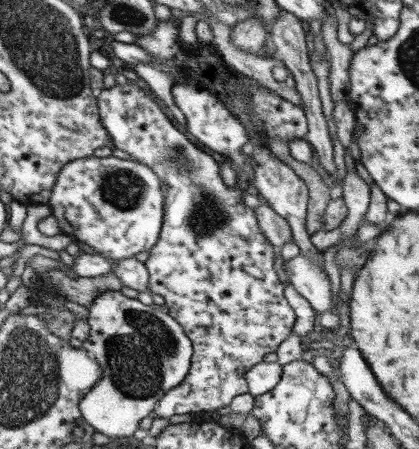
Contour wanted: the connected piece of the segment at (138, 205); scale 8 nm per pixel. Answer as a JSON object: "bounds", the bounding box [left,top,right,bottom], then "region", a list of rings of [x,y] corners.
{"bounds":[48,155,164,261],"region":[[[92,155],[68,162],[62,169],[48,205],[52,215],[60,222],[60,232],[64,232],[64,238],[88,244],[103,257],[118,261],[149,251],[156,244],[163,223],[164,192],[162,182],[152,167],[132,158],[120,159],[113,155],[100,158]]]}

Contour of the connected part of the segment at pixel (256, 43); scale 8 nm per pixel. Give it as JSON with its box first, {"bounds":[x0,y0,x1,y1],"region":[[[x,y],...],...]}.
{"bounds":[231,18,267,55],"region":[[[248,18],[232,28],[231,44],[236,49],[257,55],[267,43],[266,24],[258,18]]]}

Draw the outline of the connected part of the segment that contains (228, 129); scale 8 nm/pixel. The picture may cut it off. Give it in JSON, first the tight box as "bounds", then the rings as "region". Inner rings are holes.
{"bounds":[171,85,250,165],"region":[[[174,85],[171,89],[174,103],[186,116],[186,128],[204,145],[222,155],[229,156],[234,162],[246,165],[247,156],[240,152],[244,144],[248,144],[250,136],[246,127],[233,115],[229,108],[216,96],[193,85]]]}

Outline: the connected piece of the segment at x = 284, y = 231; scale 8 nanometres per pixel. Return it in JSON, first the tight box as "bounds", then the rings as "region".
{"bounds":[253,201,293,249],"region":[[[265,201],[262,202],[262,205],[254,207],[253,210],[256,218],[258,218],[260,230],[264,232],[268,242],[273,244],[275,248],[280,249],[284,243],[293,240],[293,232],[288,221],[274,212]]]}

